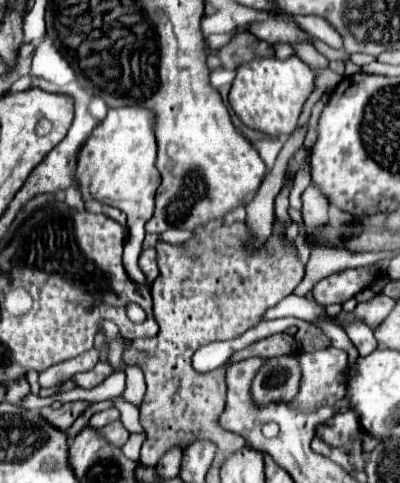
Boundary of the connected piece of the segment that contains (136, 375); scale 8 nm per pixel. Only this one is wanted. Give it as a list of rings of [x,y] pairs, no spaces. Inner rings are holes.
[[[129,366],[129,368],[125,368],[125,374],[127,374],[127,388],[123,392],[123,398],[133,402],[135,406],[139,406],[143,400],[143,394],[145,394],[143,370],[139,366]]]

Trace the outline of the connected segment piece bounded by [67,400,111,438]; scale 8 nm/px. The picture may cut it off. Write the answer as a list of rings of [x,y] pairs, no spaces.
[[[95,402],[95,404],[91,404],[71,426],[69,426],[69,430],[67,430],[67,436],[69,438],[73,438],[73,436],[77,436],[83,428],[87,428],[89,426],[89,420],[91,420],[91,416],[95,414],[95,412],[101,412],[101,410],[107,410],[107,408],[111,408],[111,402]]]

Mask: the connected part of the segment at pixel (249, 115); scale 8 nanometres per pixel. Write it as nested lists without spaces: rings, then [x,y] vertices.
[[[257,56],[237,68],[237,76],[229,92],[229,104],[249,128],[261,130],[269,136],[291,134],[305,100],[315,88],[313,80],[313,72],[297,56],[289,56],[285,60],[279,60],[275,56]]]

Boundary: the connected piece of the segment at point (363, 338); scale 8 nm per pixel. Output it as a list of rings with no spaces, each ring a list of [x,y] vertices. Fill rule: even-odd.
[[[365,324],[363,326],[349,326],[347,336],[355,344],[355,348],[359,350],[359,356],[369,356],[377,348],[377,340],[375,340],[373,332],[369,330],[369,326],[365,326]]]

